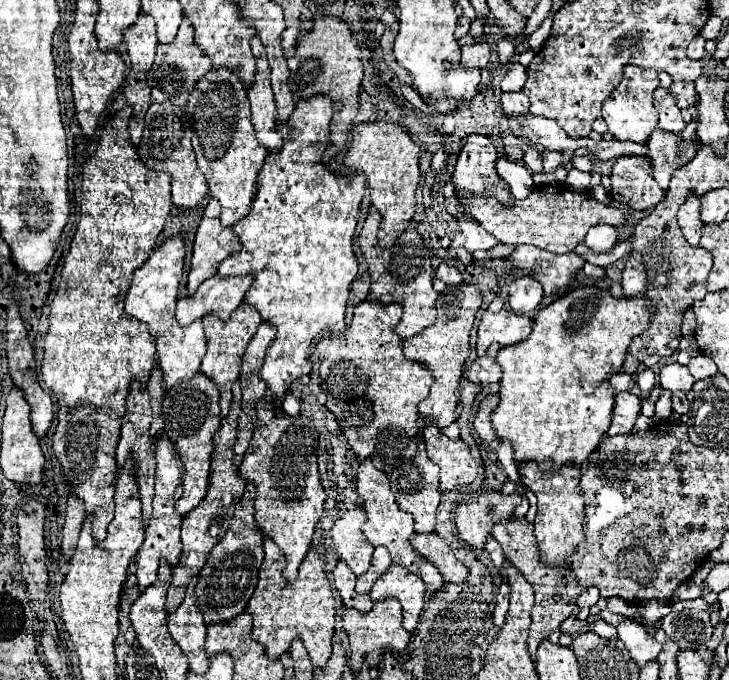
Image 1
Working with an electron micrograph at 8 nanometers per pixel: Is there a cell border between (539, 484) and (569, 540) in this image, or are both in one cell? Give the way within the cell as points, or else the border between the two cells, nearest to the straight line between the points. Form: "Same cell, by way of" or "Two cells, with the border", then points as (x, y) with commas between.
Same cell, by way of (546, 482), (571, 539)

